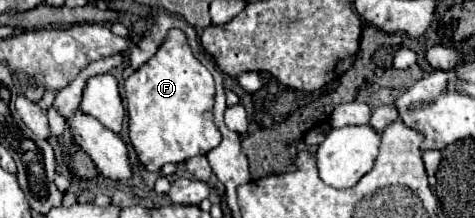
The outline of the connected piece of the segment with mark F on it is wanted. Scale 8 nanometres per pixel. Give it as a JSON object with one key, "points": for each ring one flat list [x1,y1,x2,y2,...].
{"points":[[171,29,157,53,125,79,125,97,129,137,147,171,159,171,165,163,183,163,191,157,207,155,221,143,221,133,213,123,215,81,195,59,181,29]]}

